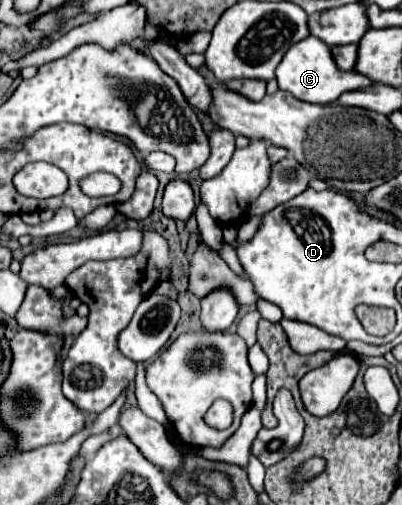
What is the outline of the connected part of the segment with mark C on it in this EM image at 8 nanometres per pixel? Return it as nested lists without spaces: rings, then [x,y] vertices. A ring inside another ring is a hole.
[[[306,38],[300,40],[296,46],[292,46],[288,50],[288,54],[282,58],[280,66],[276,68],[276,80],[280,90],[286,90],[290,94],[294,94],[298,100],[310,102],[310,104],[332,104],[336,102],[344,92],[352,92],[352,90],[364,90],[374,86],[370,78],[366,78],[364,74],[356,72],[356,70],[340,70],[334,64],[330,46],[324,46],[324,42],[320,42],[318,38]]]

